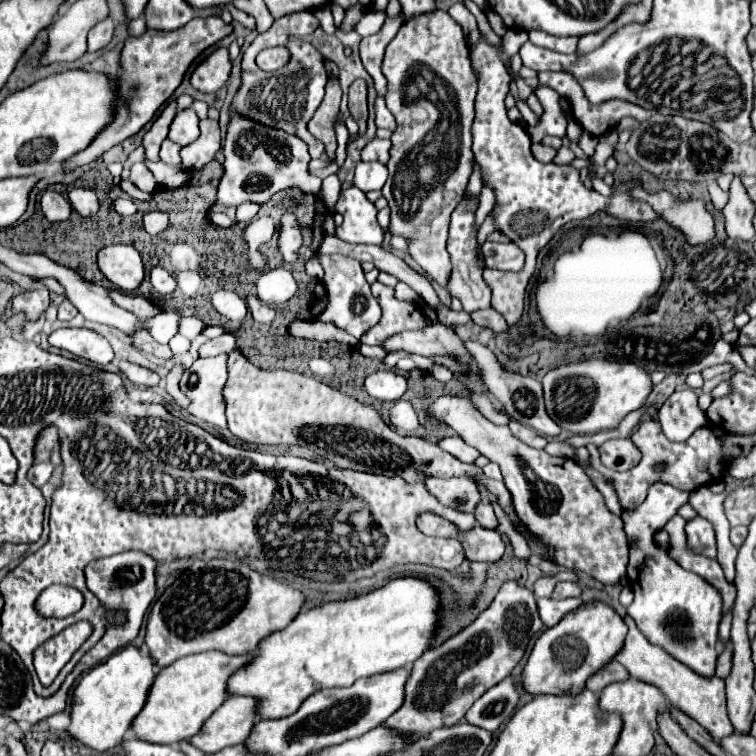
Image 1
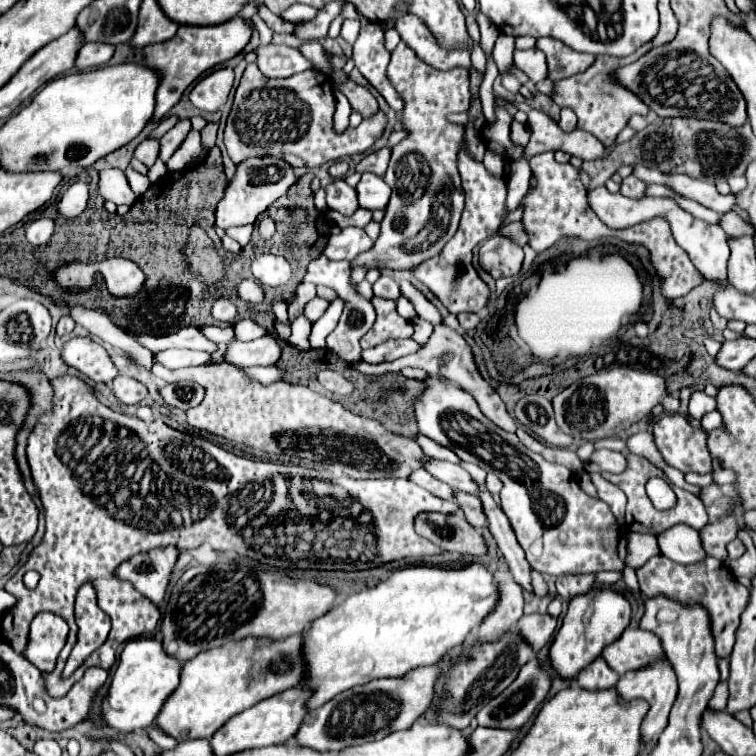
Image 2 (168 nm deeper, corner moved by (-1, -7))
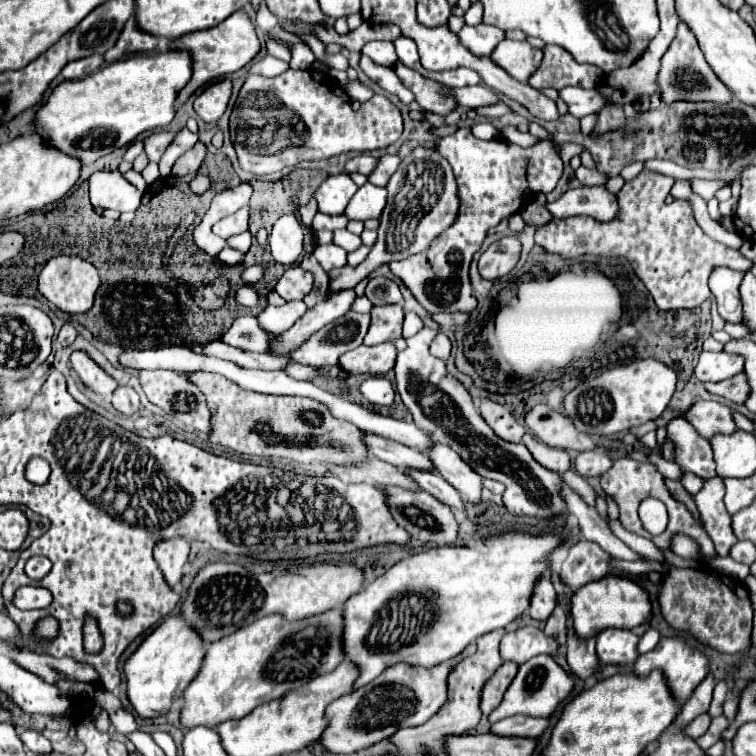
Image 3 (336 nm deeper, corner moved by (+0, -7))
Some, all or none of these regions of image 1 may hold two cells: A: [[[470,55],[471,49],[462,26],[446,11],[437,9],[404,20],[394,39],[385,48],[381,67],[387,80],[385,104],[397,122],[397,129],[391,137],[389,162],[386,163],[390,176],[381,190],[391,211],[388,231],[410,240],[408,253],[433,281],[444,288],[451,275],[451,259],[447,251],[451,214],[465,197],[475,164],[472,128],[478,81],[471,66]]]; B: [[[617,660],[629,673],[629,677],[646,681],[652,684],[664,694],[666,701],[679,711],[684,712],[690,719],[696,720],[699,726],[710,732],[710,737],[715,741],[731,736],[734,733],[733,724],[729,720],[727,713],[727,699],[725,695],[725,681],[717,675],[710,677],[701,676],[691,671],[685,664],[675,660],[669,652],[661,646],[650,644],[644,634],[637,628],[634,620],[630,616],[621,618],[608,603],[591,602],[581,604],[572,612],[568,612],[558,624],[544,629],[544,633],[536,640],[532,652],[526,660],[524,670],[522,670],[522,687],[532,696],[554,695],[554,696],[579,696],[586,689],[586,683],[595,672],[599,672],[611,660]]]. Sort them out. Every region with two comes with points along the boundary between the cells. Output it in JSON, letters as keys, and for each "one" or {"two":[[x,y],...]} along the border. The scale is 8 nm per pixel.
{"A":"one","B":{"two":[[624,619],[623,622],[627,632],[622,641],[622,647],[615,658]]}}

